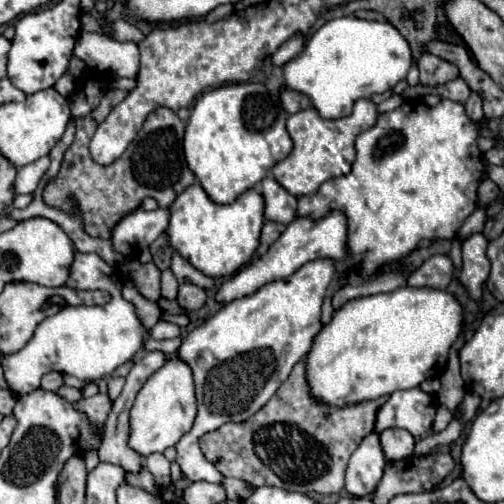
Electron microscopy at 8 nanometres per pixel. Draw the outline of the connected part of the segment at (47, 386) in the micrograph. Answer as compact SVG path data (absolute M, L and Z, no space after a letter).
M47 372L47 374L41 378L41 388L43 388L43 390L55 392L61 384L63 384L63 378L61 378L59 372Z

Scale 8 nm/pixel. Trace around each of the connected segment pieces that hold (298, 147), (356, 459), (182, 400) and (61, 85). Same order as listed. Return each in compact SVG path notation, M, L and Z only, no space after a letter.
M361 98L353 104L353 112L345 118L325 120L319 116L315 108L299 110L287 118L287 132L293 140L291 154L277 162L271 168L275 180L293 196L315 194L317 188L335 176L346 175L351 172L353 162L353 140L357 134L369 130L377 120L377 106L369 98Z
M371 432L363 438L363 442L353 452L347 476L345 476L345 490L351 496L371 496L383 476L385 456L379 444L379 434Z
M179 358L165 362L139 390L133 408L131 408L131 434L129 434L129 448L133 448L141 456L149 456L153 452L163 452L169 446L175 446L179 438L189 432L195 420L195 388L193 388L193 374L191 368L181 362Z
M63 74L63 76L55 82L55 86L53 86L53 88L55 88L61 96L65 96L65 98L67 98L67 96L73 92L73 86L75 86L75 84L73 84L73 78L71 78L71 76L67 76L67 74Z

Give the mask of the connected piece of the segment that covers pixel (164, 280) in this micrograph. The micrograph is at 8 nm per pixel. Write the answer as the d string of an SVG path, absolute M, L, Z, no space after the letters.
M165 270L163 276L161 276L161 294L165 298L175 298L177 296L177 286L179 286L179 282L175 280L173 272L171 270Z

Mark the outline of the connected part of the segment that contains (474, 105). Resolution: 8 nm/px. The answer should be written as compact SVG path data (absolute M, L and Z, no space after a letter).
M473 92L465 104L465 112L473 122L481 122L483 120L483 110L481 110L481 98L477 92Z

